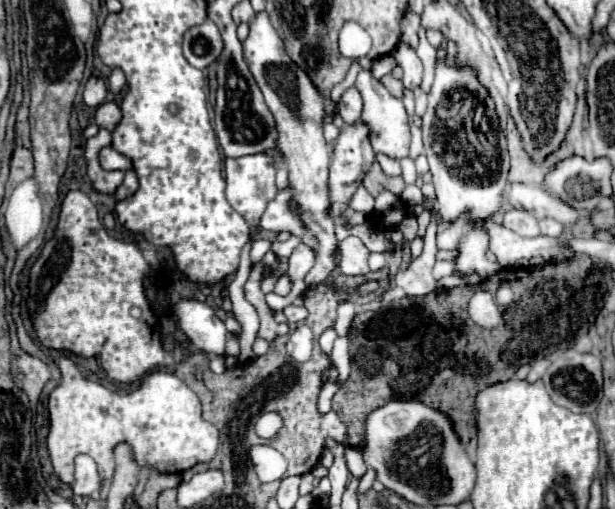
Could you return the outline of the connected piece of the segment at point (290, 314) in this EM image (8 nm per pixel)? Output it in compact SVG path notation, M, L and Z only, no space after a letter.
M288 305L288 307L284 309L284 315L286 315L286 317L288 317L288 321L292 321L292 323L302 323L302 321L306 319L308 311L306 311L306 307L304 307L304 305L302 305L302 307Z

